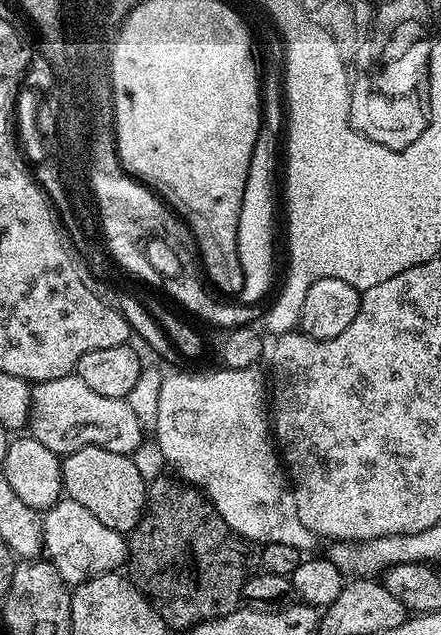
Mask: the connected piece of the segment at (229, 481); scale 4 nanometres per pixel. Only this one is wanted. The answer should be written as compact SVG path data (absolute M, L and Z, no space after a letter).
M217 368L210 370L207 374L169 374L163 377L160 384L160 401L156 408L156 424L152 428L152 434L155 434L156 444L160 452L166 457L167 463L171 467L175 466L177 477L185 480L191 486L197 486L210 503L220 512L220 516L232 528L234 533L242 538L249 540L254 544L265 544L267 542L279 542L280 544L292 544L296 549L303 552L309 551L312 535L304 524L300 524L300 512L296 512L296 496L294 495L291 483L288 481L287 471L280 461L279 451L276 449L276 443L272 437L272 422L268 417L268 386L262 383L261 369L251 368L249 370L227 370Z

